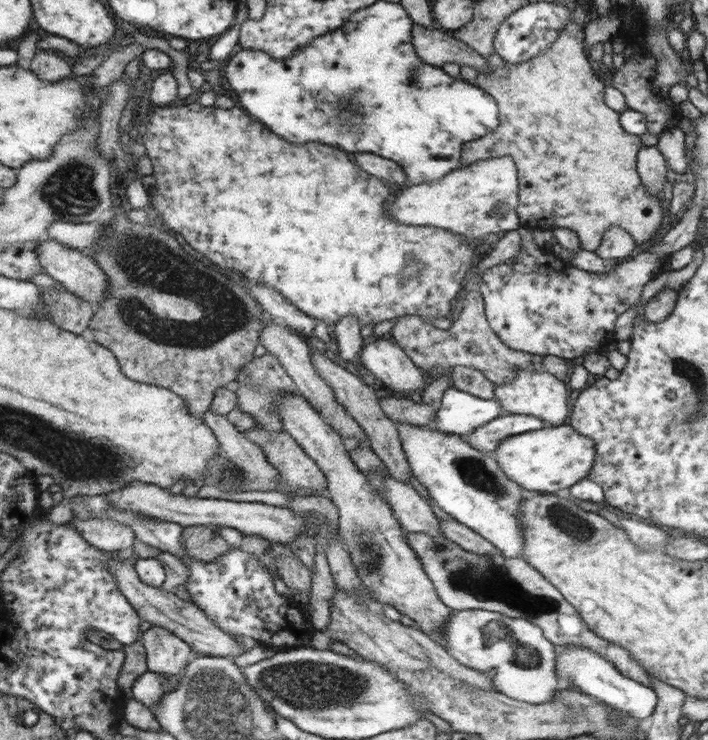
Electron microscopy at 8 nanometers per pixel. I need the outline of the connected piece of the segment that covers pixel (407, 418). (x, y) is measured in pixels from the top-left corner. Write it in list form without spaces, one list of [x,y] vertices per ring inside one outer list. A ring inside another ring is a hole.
[[[409,397],[382,399],[382,410],[395,423],[405,422],[413,425],[432,424],[437,415],[436,407],[423,401],[412,401]]]

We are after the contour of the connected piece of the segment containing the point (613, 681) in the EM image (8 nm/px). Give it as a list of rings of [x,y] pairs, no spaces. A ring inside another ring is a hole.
[[[560,645],[556,672],[557,677],[562,678],[572,688],[586,693],[599,702],[604,702],[615,710],[629,712],[634,718],[640,718],[646,722],[649,721],[658,702],[654,689],[622,675],[609,659],[598,654],[597,651],[590,650],[588,646]]]

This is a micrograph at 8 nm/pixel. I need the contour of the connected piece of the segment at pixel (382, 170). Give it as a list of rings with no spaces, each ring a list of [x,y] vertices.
[[[354,153],[352,156],[355,157],[355,161],[362,167],[362,170],[368,174],[386,179],[391,184],[404,184],[404,186],[408,184],[404,182],[408,180],[408,175],[399,163],[372,153]]]

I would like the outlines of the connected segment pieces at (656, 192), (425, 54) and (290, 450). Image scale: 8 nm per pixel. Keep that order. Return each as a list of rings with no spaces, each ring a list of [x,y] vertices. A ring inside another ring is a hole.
[[[656,145],[646,147],[640,151],[637,170],[641,171],[642,183],[650,196],[662,197],[662,190],[667,182],[666,159]]]
[[[413,23],[413,46],[422,62],[436,67],[446,63],[471,66],[480,73],[488,73],[489,63],[467,43],[440,31],[440,27],[429,28]]]
[[[258,426],[243,432],[243,435],[263,450],[267,461],[279,472],[279,480],[285,480],[294,489],[312,488],[318,495],[330,498],[324,471],[293,436],[286,432],[270,432],[269,430],[258,428]]]

